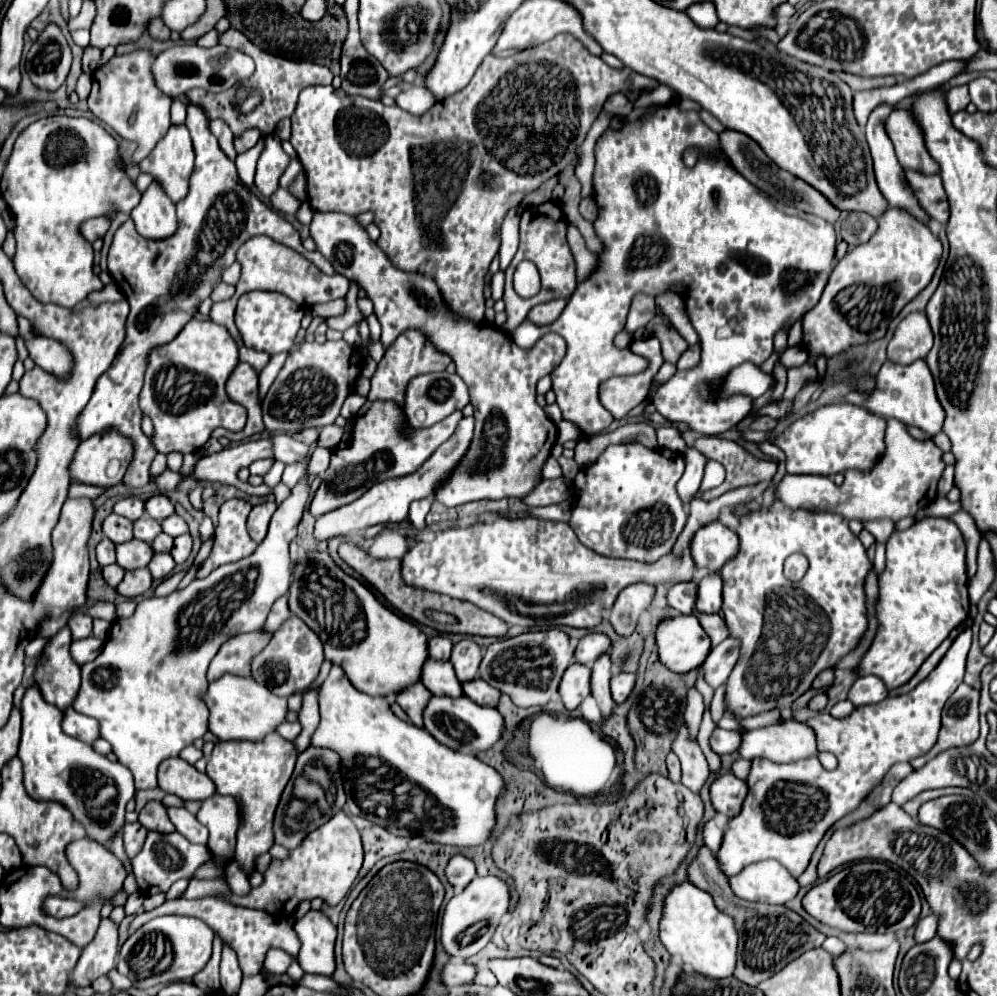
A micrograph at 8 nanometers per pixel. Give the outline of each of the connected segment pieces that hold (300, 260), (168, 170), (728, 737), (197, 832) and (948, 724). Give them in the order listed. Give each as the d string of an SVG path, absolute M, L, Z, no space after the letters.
M254 236L250 238L248 242L244 242L238 250L238 256L236 260L242 264L242 276L236 284L236 292L230 300L226 302L216 302L212 306L212 312L210 312L210 318L216 322L216 324L222 324L228 328L228 332L232 334L232 338L236 340L238 344L238 352L240 352L240 362L248 362L252 368L256 368L256 372L262 372L262 368L268 364L270 356L266 352L256 352L256 350L250 350L242 344L240 340L240 334L234 326L234 310L236 310L236 302L238 298L244 294L244 292L252 292L252 290L276 290L288 298L292 298L298 306L302 308L310 308L314 304L324 304L324 302L330 302L330 300L336 300L340 296L346 296L348 292L348 278L340 276L340 274L324 274L320 272L310 260L306 260L304 256L300 256L296 250L292 248L286 248L286 246L280 246L278 242L272 242L268 236Z
M172 124L168 134L140 162L140 170L162 182L164 192L178 202L188 192L188 178L194 168L194 150L186 124Z
M716 728L710 736L710 744L712 744L712 750L718 752L718 754L732 754L740 748L740 732L732 732L732 730L722 730L722 728Z
M168 808L168 816L176 826L176 832L180 832L184 838L196 844L206 844L208 830L186 808Z
M960 684L956 692L946 700L942 710L942 730L938 736L936 746L918 760L912 760L910 764L914 768L922 768L938 756L940 752L948 748L962 748L968 744L974 744L978 738L978 696L980 692L976 688L970 688L966 684Z

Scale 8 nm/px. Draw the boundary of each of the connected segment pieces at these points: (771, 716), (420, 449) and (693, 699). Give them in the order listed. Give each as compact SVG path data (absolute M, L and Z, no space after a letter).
M774 710L774 712L758 714L758 716L754 716L754 718L746 718L746 720L742 720L740 724L744 724L748 730L752 730L752 728L768 726L768 724L778 724L778 720L780 720L780 712L778 712L778 710Z
M374 400L366 414L362 412L358 414L358 418L354 418L354 432L350 444L344 450L336 450L332 454L326 478L318 486L308 512L312 516L322 516L330 510L354 502L380 480L416 472L428 460L428 456L432 456L432 452L454 434L460 418L462 412L452 412L448 418L430 428L412 428L400 404L390 400Z
M692 688L688 692L688 706L686 706L686 724L688 724L688 732L692 738L698 736L698 728L700 728L700 720L704 714L704 704L702 704L702 696L696 688Z

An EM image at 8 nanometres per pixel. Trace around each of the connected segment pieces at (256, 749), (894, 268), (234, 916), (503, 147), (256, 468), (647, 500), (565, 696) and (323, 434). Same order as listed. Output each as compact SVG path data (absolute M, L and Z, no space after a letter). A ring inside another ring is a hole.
M272 732L262 742L216 742L212 756L206 766L206 774L214 780L218 794L234 796L242 804L242 824L238 830L236 844L236 862L240 870L250 878L256 870L256 858L266 854L272 844L272 818L278 806L280 794L288 784L294 764L296 764L296 746L290 740L284 740L280 734Z
M888 208L878 218L878 232L864 244L856 246L852 252L848 252L832 270L832 276L822 292L820 302L804 314L802 318L802 346L808 350L808 364L816 364L818 356L832 358L848 348L854 348L858 344L874 342L882 338L888 330L888 324L892 318L898 316L898 312L914 300L932 280L938 262L942 258L942 244L940 240L930 232L928 226L918 222L914 216L910 216L904 210Z
M222 894L220 896L206 896L206 898L196 898L196 900L186 900L186 898L176 898L176 900L166 900L162 906L150 910L150 912L140 912L134 916L132 924L130 924L130 932L136 932L142 924L146 924L148 920L160 916L160 914L186 914L186 916L194 916L204 920L214 932L220 934L222 942L228 942L240 960L240 968L244 974L258 974L260 966L264 962L264 954L268 948L276 946L286 950L288 954L296 956L298 948L300 948L300 940L296 936L296 932L292 930L292 926L288 924L286 918L274 918L268 912L262 910L250 910L238 904L232 904L230 900L226 900Z
M558 34L552 40L536 48L522 50L510 58L498 58L498 56L488 54L484 62L478 66L470 84L462 92L456 92L454 96L448 96L446 100L436 102L426 112L426 116L412 116L410 112L404 112L398 106L384 106L382 102L376 102L364 96L350 96L344 90L334 90L332 86L304 88L298 100L298 108L292 116L290 142L304 166L306 180L308 180L308 200L314 210L322 210L322 212L332 210L332 212L344 212L344 214L374 212L374 224L380 228L380 238L376 240L376 244L388 256L388 260L404 272L418 272L418 274L432 276L436 286L440 288L440 294L444 296L444 304L452 310L452 314L456 314L458 318L472 320L474 324L480 324L484 320L484 296L482 296L484 274L488 272L488 266L500 248L500 224L504 216L508 214L508 210L518 208L526 194L534 192L542 182L562 172L574 160L576 150L580 150L590 126L594 124L608 96L616 92L626 92L626 90L642 90L646 86L656 88L660 86L660 82L646 78L642 74L636 74L634 70L626 66L620 70L610 68L606 62L602 62L600 56L590 54L582 46L582 42L576 40L572 34Z
M268 458L268 460L258 460L258 462L250 464L250 466L248 466L248 470L250 470L250 474L266 476L266 472L272 468L272 464L274 464L274 458Z
M638 442L610 446L592 466L578 472L574 480L576 508L572 510L568 524L584 546L596 550L602 556L656 562L660 556L666 556L672 550L678 534L686 524L686 510L676 494L676 482L682 478L682 474L684 458L680 452L668 448L648 450Z
M570 664L560 682L560 696L568 712L576 710L580 702L590 696L590 668L584 664Z
M348 420L348 424L345 428L336 426L335 423L330 426L324 426L320 430L320 440L318 440L318 446L336 446L340 442L340 438L347 432L351 432L353 429L353 422Z

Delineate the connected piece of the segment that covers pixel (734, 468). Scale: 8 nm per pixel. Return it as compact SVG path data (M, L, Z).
M704 436L696 440L694 448L700 450L704 456L714 458L726 468L726 480L718 488L704 492L702 494L704 500L718 498L720 494L738 486L770 482L776 474L776 462L756 458L734 440L724 440L718 436Z

